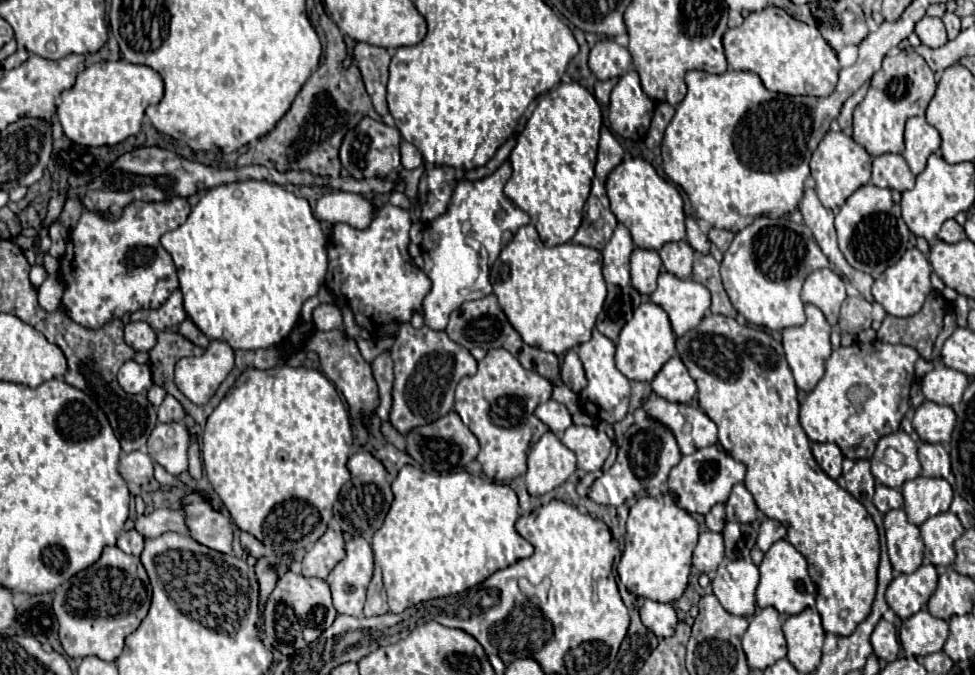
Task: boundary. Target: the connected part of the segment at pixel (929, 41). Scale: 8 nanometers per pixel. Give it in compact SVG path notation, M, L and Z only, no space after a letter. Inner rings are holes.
M924 16L918 24L916 24L916 34L922 40L922 44L930 46L930 48L940 48L948 42L946 36L946 28L942 26L940 18L932 18L932 16Z

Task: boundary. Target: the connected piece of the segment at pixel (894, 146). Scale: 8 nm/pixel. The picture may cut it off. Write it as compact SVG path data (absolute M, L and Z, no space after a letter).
M900 50L894 56L886 56L882 68L872 76L866 98L854 110L854 140L874 158L888 152L900 154L904 150L906 120L926 114L936 86L934 72L918 52Z

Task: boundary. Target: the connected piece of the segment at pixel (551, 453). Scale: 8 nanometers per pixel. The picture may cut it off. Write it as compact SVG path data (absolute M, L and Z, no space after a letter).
M546 432L528 454L528 472L524 482L530 496L542 496L564 484L576 472L576 456L568 450L556 434Z

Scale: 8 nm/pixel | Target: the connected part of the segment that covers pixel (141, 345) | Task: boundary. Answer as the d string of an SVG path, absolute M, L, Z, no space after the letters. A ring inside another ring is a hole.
M130 322L124 330L124 338L136 352L150 352L156 342L156 332L146 322Z

